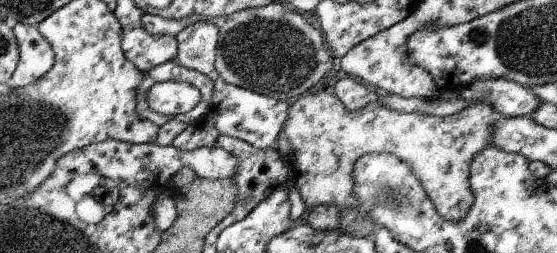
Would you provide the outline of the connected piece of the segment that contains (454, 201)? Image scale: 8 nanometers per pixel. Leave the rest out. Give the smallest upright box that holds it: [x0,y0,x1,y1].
[283,92,499,237]

